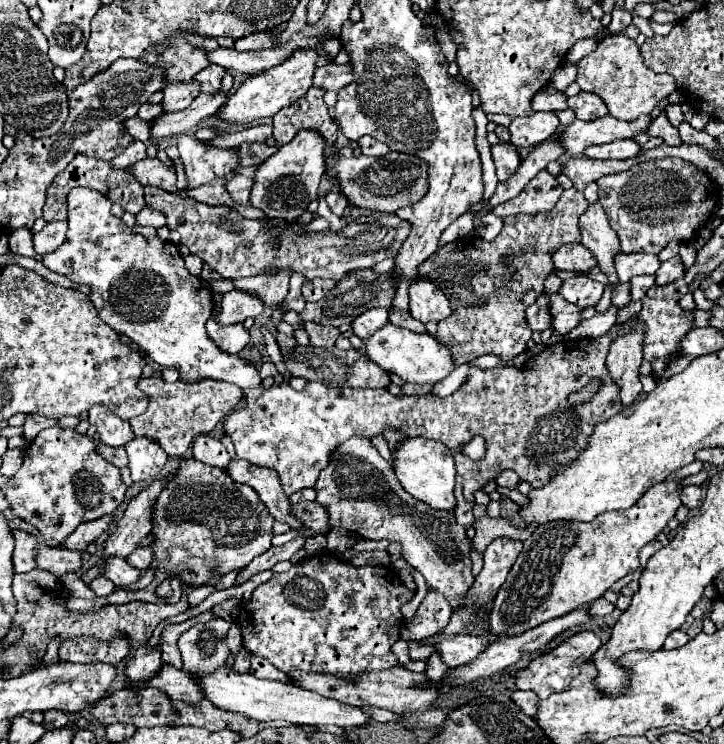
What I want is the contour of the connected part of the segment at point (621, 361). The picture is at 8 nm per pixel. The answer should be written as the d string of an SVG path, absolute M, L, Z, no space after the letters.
M635 328L635 332L613 340L605 364L613 382L619 386L619 398L623 406L631 406L641 392L639 380L641 360L643 360L643 328Z

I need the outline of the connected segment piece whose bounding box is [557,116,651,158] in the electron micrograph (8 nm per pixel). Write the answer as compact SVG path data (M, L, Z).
M603 116L591 122L575 120L563 132L559 132L559 144L565 156L579 158L589 146L605 144L617 138L633 138L639 132L645 132L651 124L651 116L639 116L639 120L623 122L613 116Z

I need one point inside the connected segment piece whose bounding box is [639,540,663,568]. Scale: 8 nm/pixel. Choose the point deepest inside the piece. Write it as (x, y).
(646, 552)

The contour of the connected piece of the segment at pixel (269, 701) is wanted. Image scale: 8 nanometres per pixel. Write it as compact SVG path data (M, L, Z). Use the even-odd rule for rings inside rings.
M223 666L219 672L213 674L193 674L197 676L203 694L207 700L211 700L217 708L229 710L229 712L241 712L247 718L255 718L259 722L271 722L271 720L283 720L289 724L311 724L311 726L341 726L341 728L357 728L371 724L371 716L363 712L363 708L343 704L333 698L319 696L317 692L299 688L295 684L283 684L275 680L259 680L251 674L237 674L235 670Z

